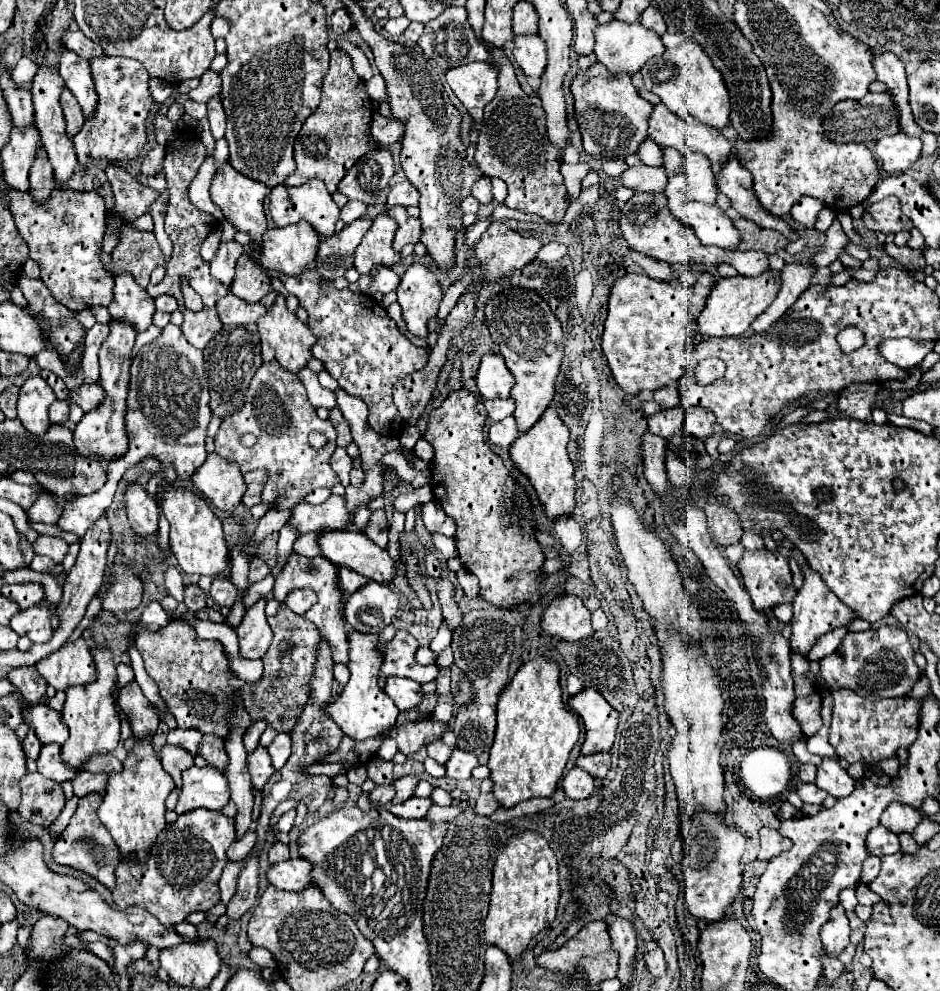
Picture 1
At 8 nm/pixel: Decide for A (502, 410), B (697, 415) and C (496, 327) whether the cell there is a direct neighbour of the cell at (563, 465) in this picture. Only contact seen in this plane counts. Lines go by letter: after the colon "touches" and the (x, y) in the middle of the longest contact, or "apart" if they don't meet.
A: apart
B: apart
C: touches (536, 422)

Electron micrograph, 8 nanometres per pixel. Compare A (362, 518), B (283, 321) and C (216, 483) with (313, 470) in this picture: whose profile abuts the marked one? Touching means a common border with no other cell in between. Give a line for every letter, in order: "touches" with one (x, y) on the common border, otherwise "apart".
A: apart
B: touches (280, 365)
C: touches (231, 460)

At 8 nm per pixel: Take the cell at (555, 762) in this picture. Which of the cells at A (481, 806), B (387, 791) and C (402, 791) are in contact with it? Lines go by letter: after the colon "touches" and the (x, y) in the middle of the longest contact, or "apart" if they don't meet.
A: touches (495, 799)
B: apart
C: apart

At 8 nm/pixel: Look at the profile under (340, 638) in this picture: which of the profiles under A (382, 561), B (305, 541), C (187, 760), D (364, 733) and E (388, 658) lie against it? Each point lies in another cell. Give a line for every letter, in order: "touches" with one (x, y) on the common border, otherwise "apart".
A: touches (330, 560)
B: touches (306, 556)
C: apart
D: touches (348, 647)
E: apart

